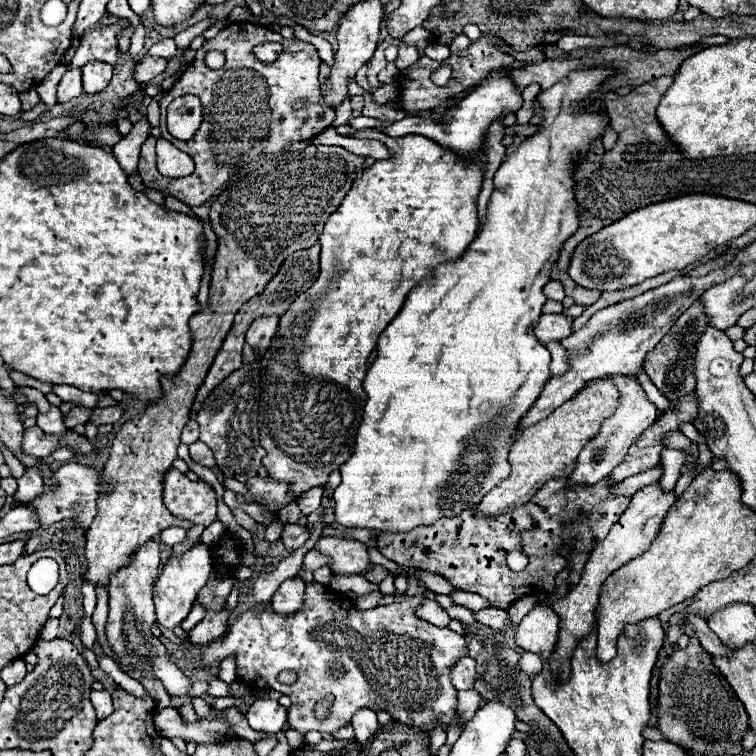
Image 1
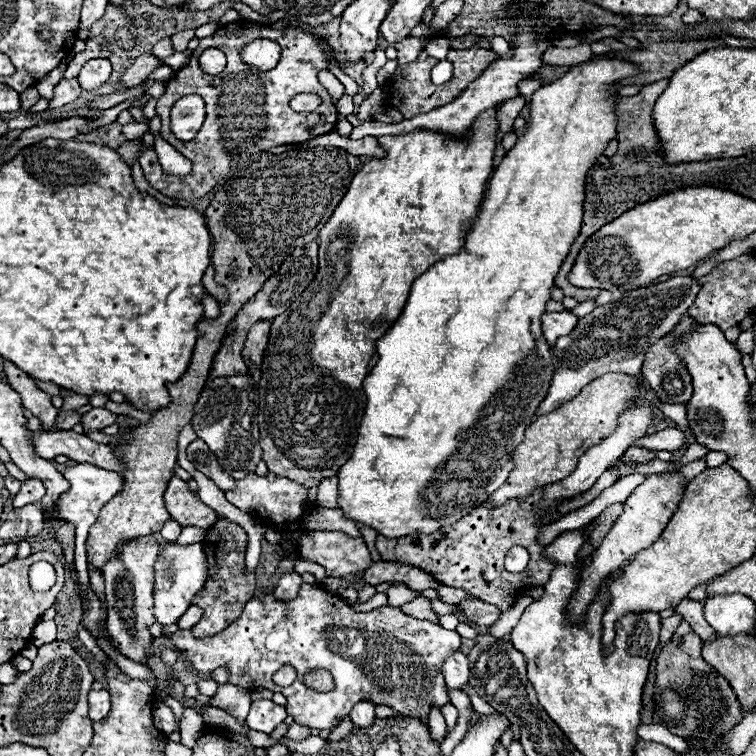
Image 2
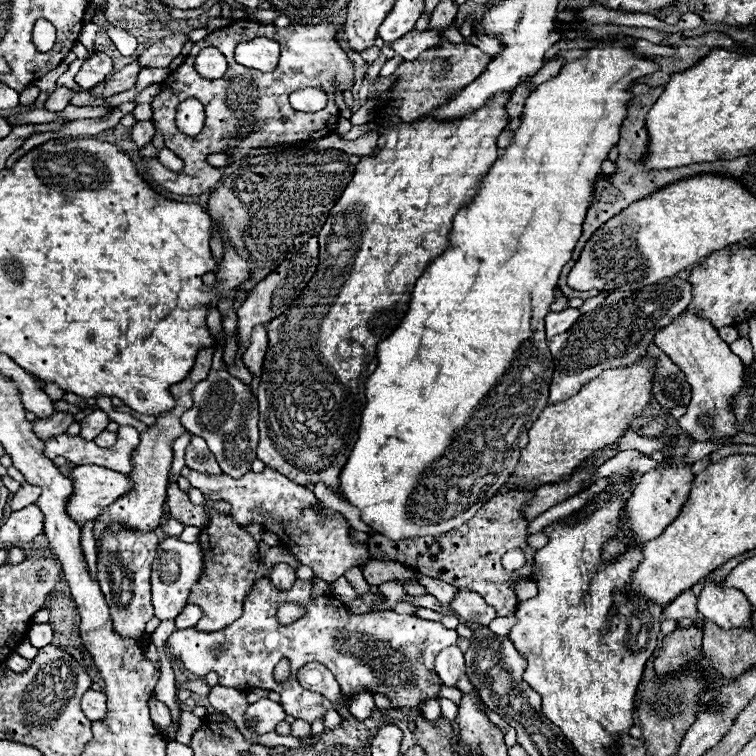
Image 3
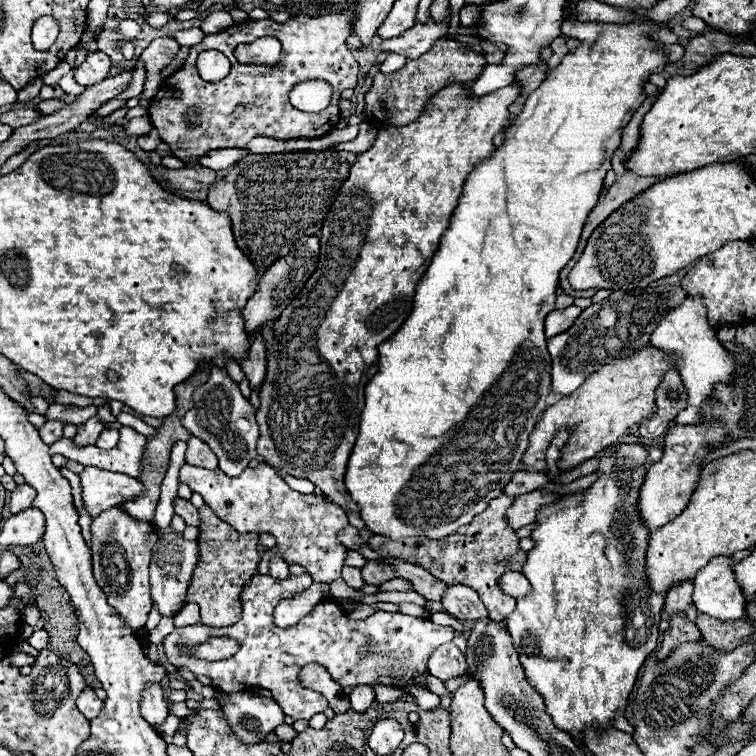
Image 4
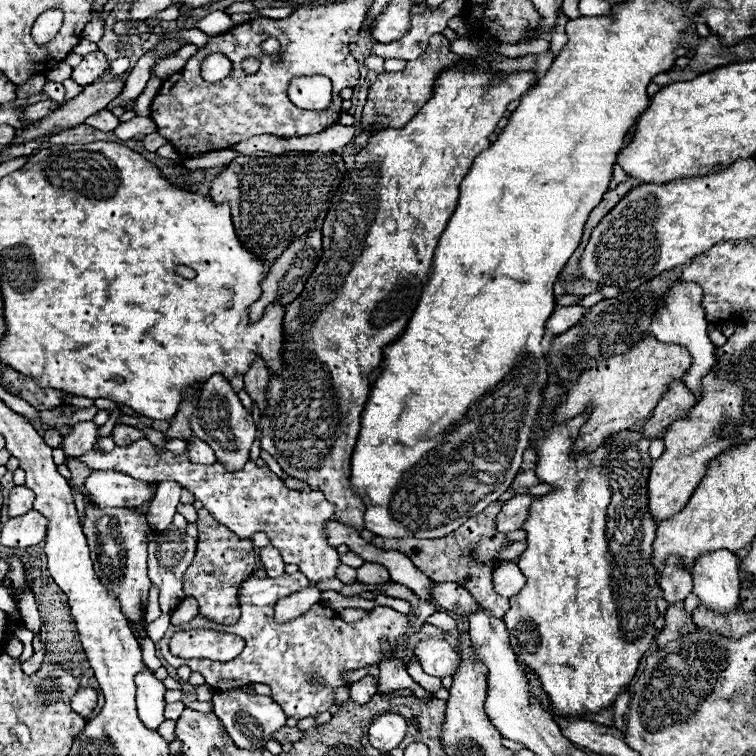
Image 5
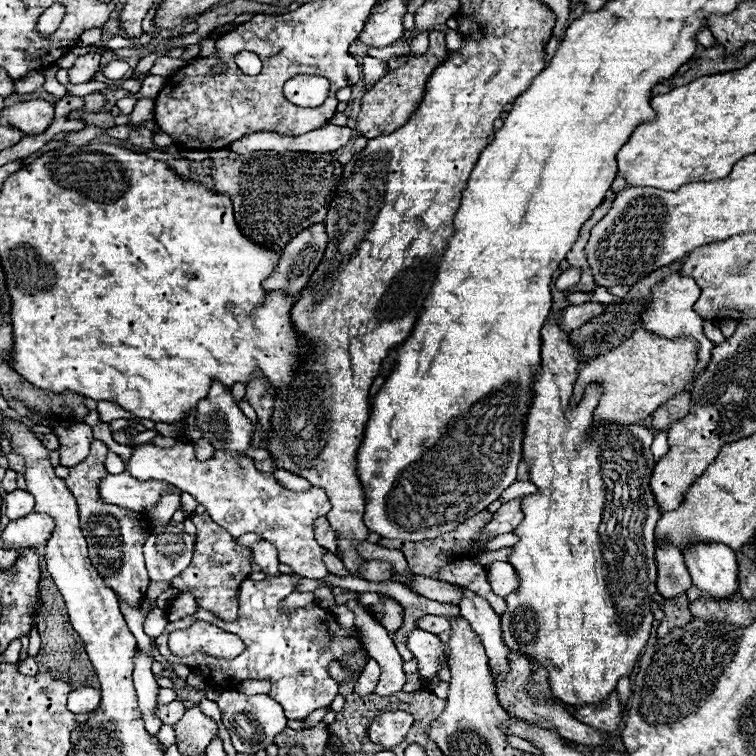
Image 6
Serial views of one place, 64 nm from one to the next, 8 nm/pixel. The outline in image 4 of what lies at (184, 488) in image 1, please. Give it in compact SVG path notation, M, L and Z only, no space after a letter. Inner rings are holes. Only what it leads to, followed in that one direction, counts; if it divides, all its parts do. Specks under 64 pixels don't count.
M178 498L178 500L174 502L174 508L176 508L176 514L178 514L178 516L182 516L182 518L186 520L186 524L188 524L188 526L198 526L198 524L200 524L198 508L196 508L196 506L192 506L188 500Z

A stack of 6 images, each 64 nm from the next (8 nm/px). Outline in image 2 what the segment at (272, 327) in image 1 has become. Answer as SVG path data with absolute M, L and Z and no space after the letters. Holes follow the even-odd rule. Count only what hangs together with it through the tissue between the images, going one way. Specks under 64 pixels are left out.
M260 320L252 326L252 330L248 332L246 338L246 346L244 346L244 358L248 358L254 366L262 364L262 354L266 350L268 344L268 332L270 332L270 320Z

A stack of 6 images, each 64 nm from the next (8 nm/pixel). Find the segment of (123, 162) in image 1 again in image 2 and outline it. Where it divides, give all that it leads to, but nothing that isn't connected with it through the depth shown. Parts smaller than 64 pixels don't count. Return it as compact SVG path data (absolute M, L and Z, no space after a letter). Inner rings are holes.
M126 142L118 148L118 154L132 166L136 160L138 160L138 152L140 152L140 142Z

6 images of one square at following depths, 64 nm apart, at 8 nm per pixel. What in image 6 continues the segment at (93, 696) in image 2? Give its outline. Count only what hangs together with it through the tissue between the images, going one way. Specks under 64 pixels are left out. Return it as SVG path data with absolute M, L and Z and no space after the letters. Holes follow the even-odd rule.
M90 686L72 690L68 694L68 710L74 714L88 714L98 708L98 702L100 702L100 690Z

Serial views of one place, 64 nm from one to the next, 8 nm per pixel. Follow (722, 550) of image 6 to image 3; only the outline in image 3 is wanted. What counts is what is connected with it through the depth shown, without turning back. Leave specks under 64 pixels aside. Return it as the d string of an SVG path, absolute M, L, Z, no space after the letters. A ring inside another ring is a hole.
M706 574L702 580L706 586L698 596L698 612L704 618L720 624L720 628L750 626L752 606L740 590L720 586L724 580L714 582L712 574Z

